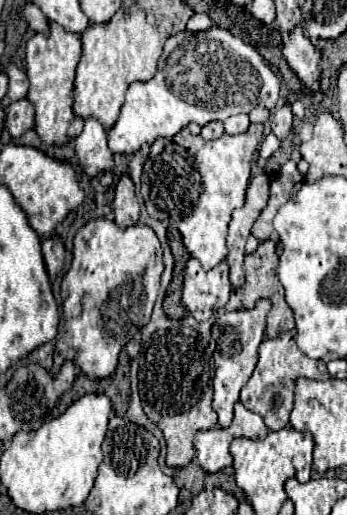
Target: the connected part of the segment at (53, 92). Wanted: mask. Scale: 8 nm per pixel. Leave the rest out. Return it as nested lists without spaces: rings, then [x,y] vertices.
[[[51,22],[51,36],[35,34],[27,42],[27,78],[31,82],[27,100],[35,108],[35,132],[39,138],[49,146],[61,146],[69,142],[71,138],[79,136],[83,130],[83,122],[73,114],[73,80],[75,80],[75,68],[79,64],[79,52],[81,52],[81,38],[79,34],[65,32],[59,28],[59,24]]]

